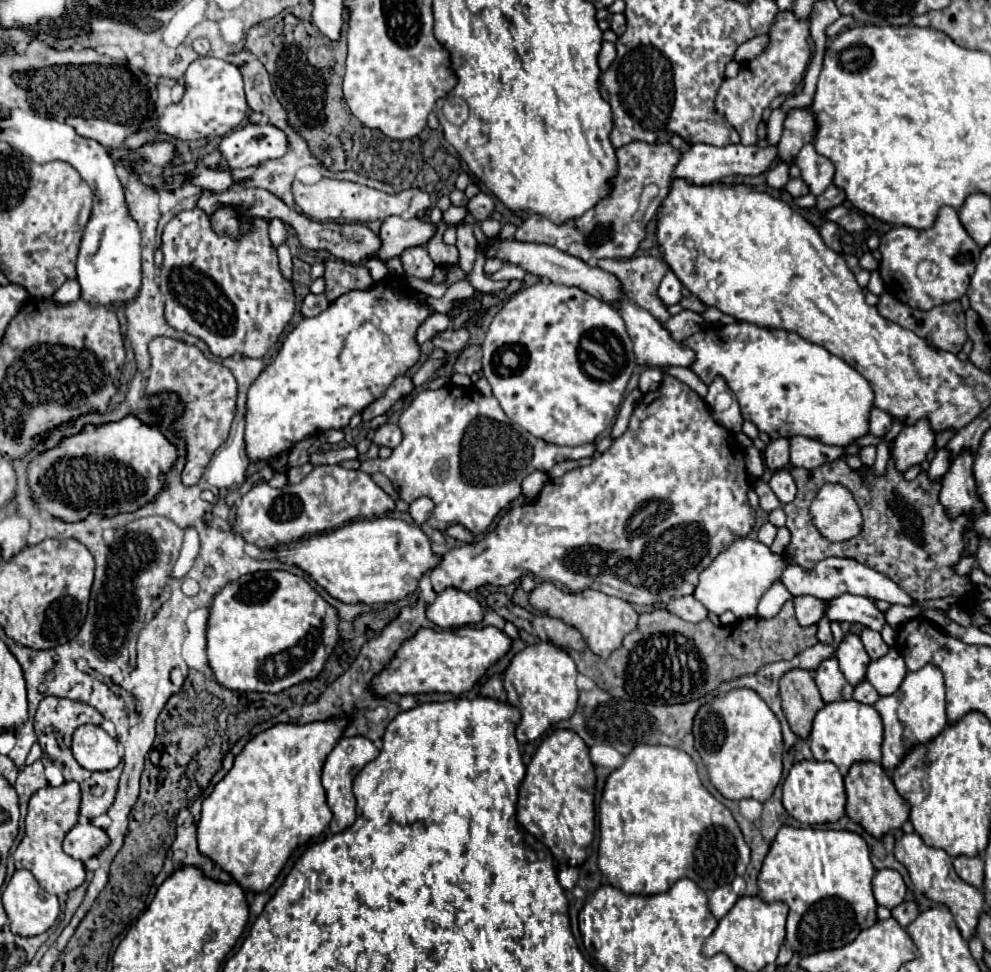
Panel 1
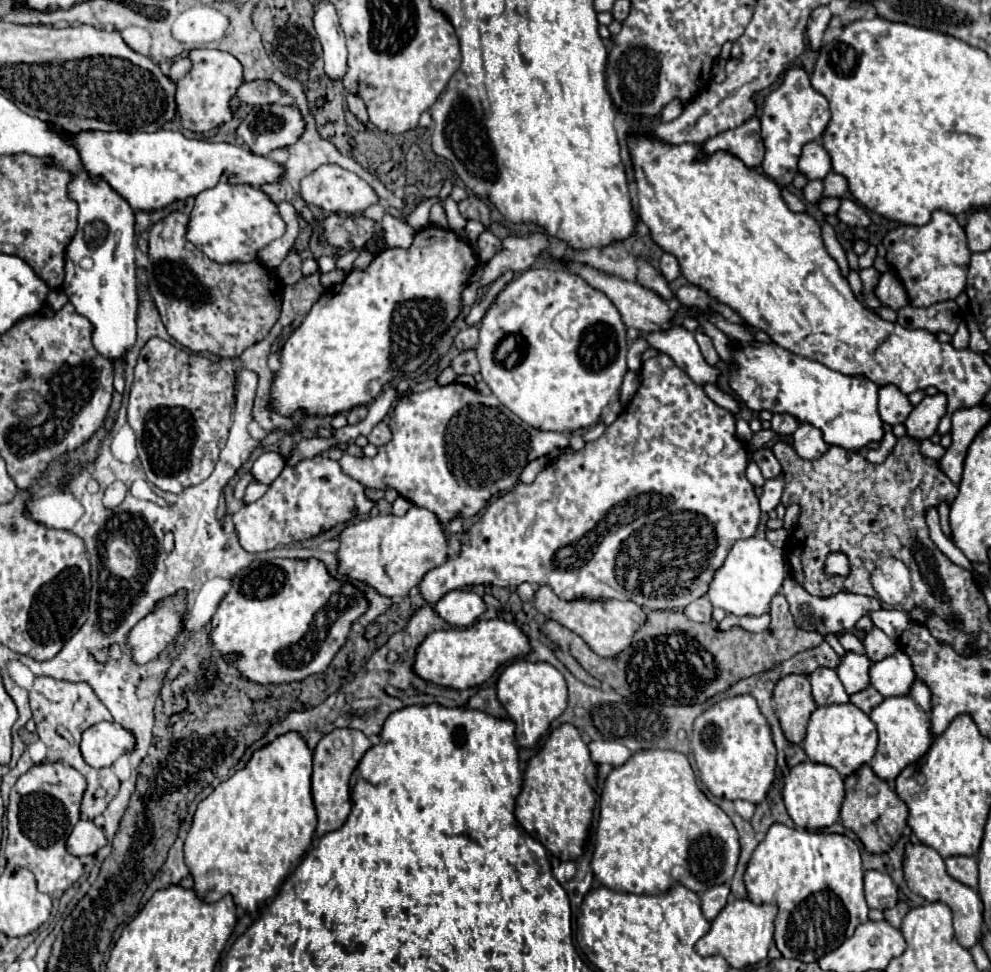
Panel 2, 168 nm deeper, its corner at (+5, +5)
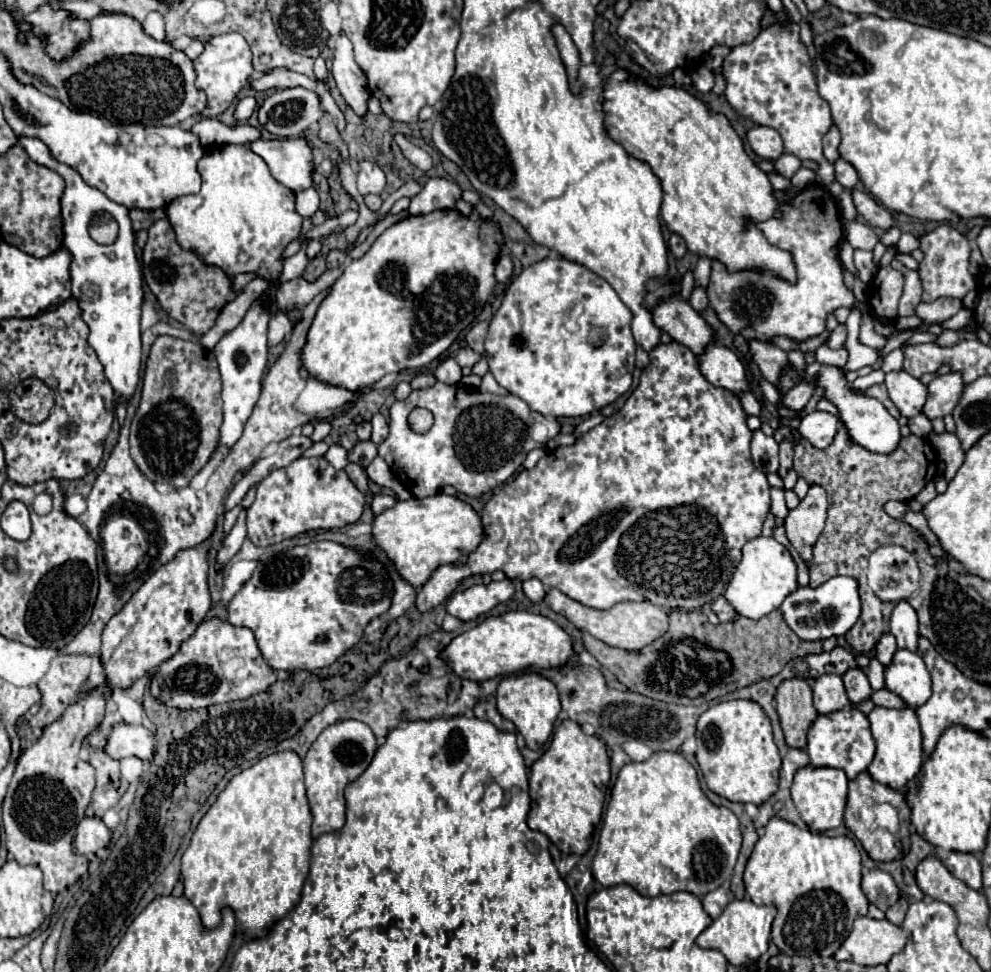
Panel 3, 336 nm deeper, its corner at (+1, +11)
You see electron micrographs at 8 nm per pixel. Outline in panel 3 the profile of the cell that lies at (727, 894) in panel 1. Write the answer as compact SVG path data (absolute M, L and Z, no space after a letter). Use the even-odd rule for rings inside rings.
M720 886L718 890L712 890L710 894L702 896L702 906L710 914L710 918L718 918L730 900L734 900L734 894L730 892L730 888Z

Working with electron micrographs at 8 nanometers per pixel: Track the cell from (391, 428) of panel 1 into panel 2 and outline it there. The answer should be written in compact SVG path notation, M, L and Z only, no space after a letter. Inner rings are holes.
M380 422L380 424L376 424L374 430L368 434L368 440L370 440L374 446L384 446L386 442L390 442L390 436L392 436L392 432L390 432L388 424L386 424L386 422Z

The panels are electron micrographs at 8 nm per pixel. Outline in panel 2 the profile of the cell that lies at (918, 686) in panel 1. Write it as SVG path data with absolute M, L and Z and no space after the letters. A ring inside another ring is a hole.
M916 680L908 696L896 696L886 698L874 712L870 714L872 722L878 730L878 748L874 758L870 760L872 772L880 780L896 780L896 776L906 768L916 764L930 748L932 744L932 732L930 732L930 692L928 688Z

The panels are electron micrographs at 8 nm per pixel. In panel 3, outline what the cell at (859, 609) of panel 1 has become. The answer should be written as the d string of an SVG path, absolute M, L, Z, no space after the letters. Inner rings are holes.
M898 602L892 610L890 616L890 632L896 636L898 648L906 648L906 650L916 650L918 644L918 618L916 618L916 610L906 602Z

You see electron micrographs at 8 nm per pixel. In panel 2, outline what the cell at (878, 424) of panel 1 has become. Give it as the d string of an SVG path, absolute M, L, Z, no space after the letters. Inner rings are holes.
M894 384L880 386L878 390L878 410L886 424L904 424L908 414L912 412L912 404L906 394L902 394Z

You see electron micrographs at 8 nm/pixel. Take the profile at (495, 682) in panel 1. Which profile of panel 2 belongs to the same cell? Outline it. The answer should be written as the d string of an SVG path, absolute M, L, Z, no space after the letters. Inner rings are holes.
M484 688L476 696L472 696L470 702L468 702L468 708L486 712L486 714L490 714L494 718L508 718L506 710L500 706L500 702L496 698L496 690L494 688Z

